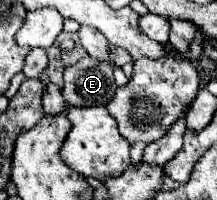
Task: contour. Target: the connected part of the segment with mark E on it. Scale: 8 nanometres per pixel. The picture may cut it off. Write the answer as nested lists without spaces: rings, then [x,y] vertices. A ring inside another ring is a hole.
[[[82,58],[64,72],[64,100],[68,106],[106,106],[116,94],[110,62]]]

